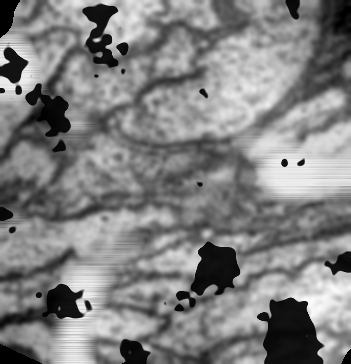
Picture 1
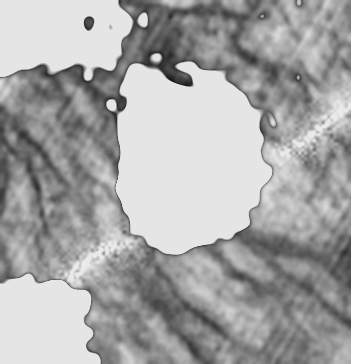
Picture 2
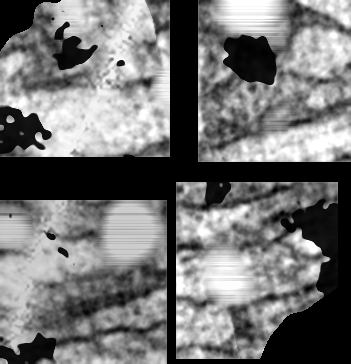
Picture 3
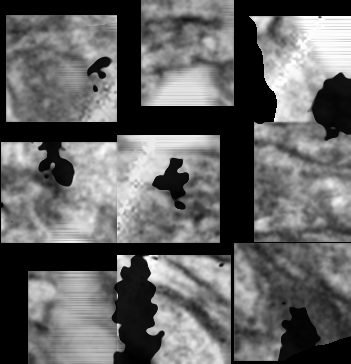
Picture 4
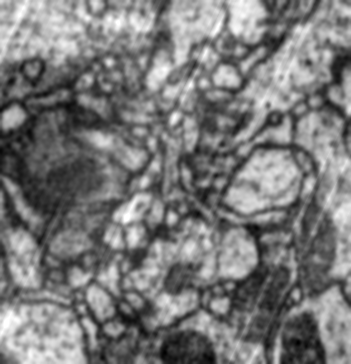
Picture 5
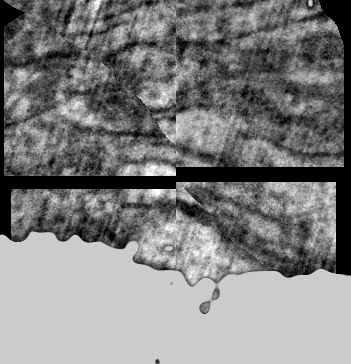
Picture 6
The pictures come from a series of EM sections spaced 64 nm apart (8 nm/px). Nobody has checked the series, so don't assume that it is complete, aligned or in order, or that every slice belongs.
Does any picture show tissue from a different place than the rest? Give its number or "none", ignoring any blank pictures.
5

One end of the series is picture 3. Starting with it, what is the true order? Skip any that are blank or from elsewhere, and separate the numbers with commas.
3, 1, 2, 6, 4

